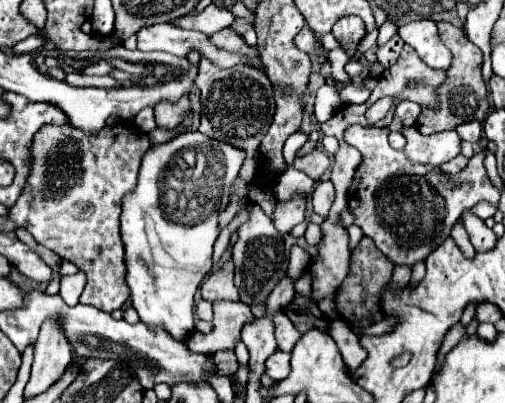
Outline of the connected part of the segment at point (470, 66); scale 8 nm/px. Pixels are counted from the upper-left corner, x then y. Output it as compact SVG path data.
M441 21L439 23L439 35L443 45L453 53L453 63L447 71L447 79L439 89L439 97L441 97L441 109L433 111L433 109L421 109L421 115L417 119L417 129L421 135L433 135L439 131L447 131L447 129L455 129L461 123L467 123L471 119L475 121L485 121L485 117L489 115L489 91L485 91L485 81L481 77L481 49L477 45L473 45L469 39L465 39L463 31L459 27L453 27L451 23Z

